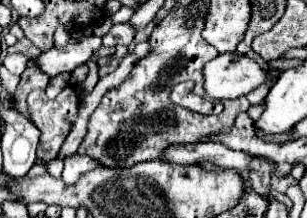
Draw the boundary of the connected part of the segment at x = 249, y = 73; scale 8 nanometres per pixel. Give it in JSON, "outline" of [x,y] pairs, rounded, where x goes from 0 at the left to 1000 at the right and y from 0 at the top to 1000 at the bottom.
{"outline":[[[723,243],[723,252],[710,252],[704,271],[691,271],[664,298],[658,335],[664,335],[664,417],[691,454],[769,454],[769,445],[808,436],[840,390],[879,372],[873,326],[853,326],[834,298],[834,280],[821,280],[814,261],[782,252],[782,243]]]}

